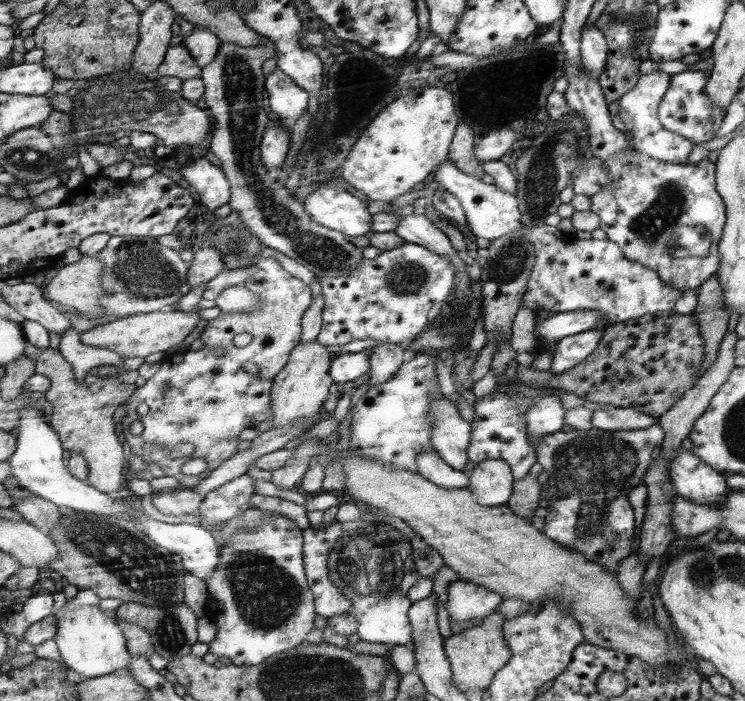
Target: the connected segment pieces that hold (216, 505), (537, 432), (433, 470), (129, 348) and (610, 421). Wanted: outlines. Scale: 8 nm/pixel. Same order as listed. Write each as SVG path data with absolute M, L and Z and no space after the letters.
M248 473L227 484L222 484L204 498L203 505L199 509L202 527L211 531L214 523L232 520L250 509L248 503L255 493L254 478L248 476Z
M557 396L534 398L534 404L526 412L529 440L535 444L537 438L564 430L564 412L562 401Z
M424 448L418 458L419 474L426 477L432 484L440 488L466 488L470 478L467 472L462 472L446 464L435 449Z
M184 311L149 312L143 315L120 317L112 322L98 325L79 333L80 340L91 347L102 347L113 350L123 358L146 358L158 352L166 353L169 348L178 344L196 330L201 316L198 313Z
M600 404L600 407L596 407L592 412L593 427L604 430L642 430L650 428L656 420L653 416L634 408L609 404Z

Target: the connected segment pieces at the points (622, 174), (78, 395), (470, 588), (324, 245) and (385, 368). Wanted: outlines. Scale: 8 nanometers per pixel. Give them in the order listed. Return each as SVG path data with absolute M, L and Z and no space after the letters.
M632 149L627 158L608 159L602 165L611 177L611 191L600 191L589 199L591 210L600 217L599 228L606 232L608 240L615 241L629 259L655 270L664 282L680 292L697 290L717 274L720 253L715 247L726 226L727 207L719 195L712 161L706 158L694 164L672 164Z
M26 340L26 354L35 364L35 373L44 374L51 380L51 386L43 394L43 399L50 406L49 419L58 431L64 448L70 452L78 451L90 466L87 484L114 496L122 486L122 472L124 472L124 454L122 442L118 440L112 414L118 406L123 406L136 385L122 383L117 379L101 379L92 384L86 384L82 378L75 376L74 368L58 349L38 348Z
M460 578L449 583L447 591L446 608L450 614L450 622L484 619L494 614L495 608L503 601L499 594Z
M220 42L218 54L214 62L202 69L199 77L204 84L203 104L211 115L213 128L212 138L209 138L210 150L220 158L222 162L222 172L228 176L231 184L231 197L229 205L231 210L237 210L239 220L251 229L259 240L266 246L280 251L282 254L296 259L302 266L311 270L315 276L338 277L350 274L363 259L360 247L356 247L342 232L322 226L316 222L307 212L303 199L296 198L293 193L286 188L283 182L277 180L277 176L270 176L266 166L260 160L260 138L264 136L266 124L268 124L268 112L264 109L264 72L262 71L264 62L274 58L276 50L272 46L256 46L256 48L246 48L238 46L234 42Z
M374 339L354 340L354 342L343 345L336 351L338 354L342 354L364 353L366 350L370 350L369 381L371 387L394 377L398 368L418 353L407 351L403 344L375 341Z

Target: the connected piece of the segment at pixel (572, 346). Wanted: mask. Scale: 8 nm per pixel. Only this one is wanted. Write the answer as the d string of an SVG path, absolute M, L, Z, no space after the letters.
M594 328L560 339L553 351L550 371L554 374L560 374L574 368L584 359L590 358L602 338L602 330Z

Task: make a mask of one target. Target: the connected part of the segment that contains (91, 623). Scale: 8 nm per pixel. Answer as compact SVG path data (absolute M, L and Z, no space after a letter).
M67 604L52 616L56 618L56 637L53 640L56 641L59 648L62 663L68 669L80 674L82 679L111 675L114 671L119 671L121 668L126 669L129 665L130 654L128 654L127 638L123 633L122 626L116 622L114 617L108 617L106 613L100 611L98 605L71 607Z

